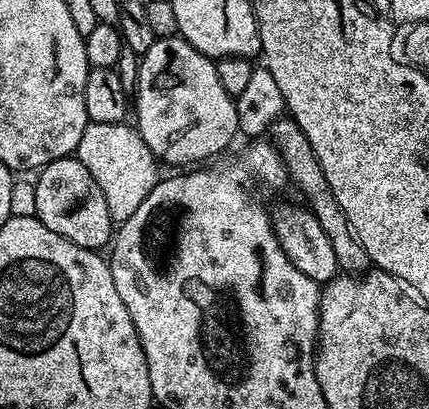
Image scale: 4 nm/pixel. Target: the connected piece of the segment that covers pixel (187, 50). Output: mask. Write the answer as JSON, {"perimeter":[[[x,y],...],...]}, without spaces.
{"perimeter":[[[181,36],[160,37],[153,47],[149,47],[149,51],[141,55],[139,78],[133,90],[133,124],[141,139],[145,139],[145,147],[149,147],[149,151],[153,151],[155,158],[164,166],[191,167],[218,158],[218,153],[229,148],[234,137],[240,136],[235,100],[229,91],[225,91],[225,87],[221,87],[221,79],[217,79],[217,67],[212,58],[197,51],[197,47]]]}

